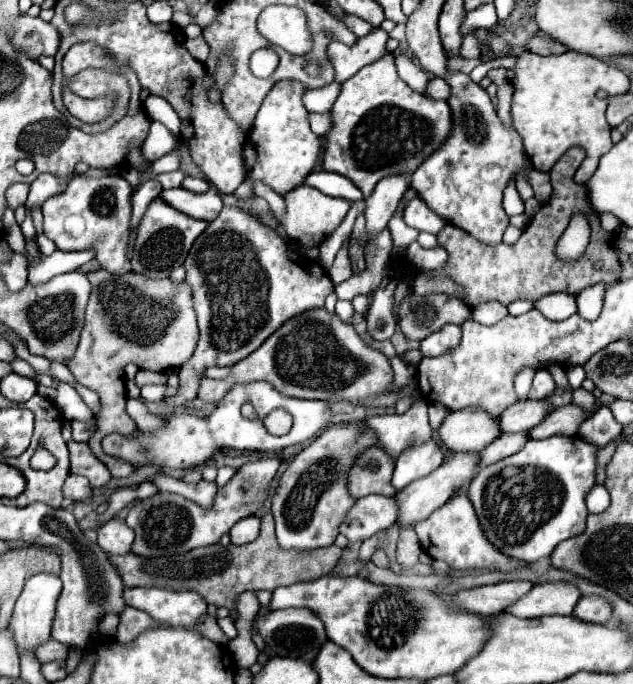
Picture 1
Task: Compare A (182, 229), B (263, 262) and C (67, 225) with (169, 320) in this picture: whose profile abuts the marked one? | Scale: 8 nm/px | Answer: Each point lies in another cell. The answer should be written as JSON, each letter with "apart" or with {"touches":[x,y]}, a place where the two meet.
{"A":{"touches":[148,276]},"B":{"touches":[196,321]},"C":{"touches":[115,273]}}

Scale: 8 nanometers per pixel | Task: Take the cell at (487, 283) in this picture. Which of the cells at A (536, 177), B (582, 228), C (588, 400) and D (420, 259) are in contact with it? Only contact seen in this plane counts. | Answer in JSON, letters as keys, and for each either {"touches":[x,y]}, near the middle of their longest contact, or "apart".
{"A":{"touches":[551,189]},"B":{"touches":[564,232]},"C":"apart","D":{"touches":[446,262]}}

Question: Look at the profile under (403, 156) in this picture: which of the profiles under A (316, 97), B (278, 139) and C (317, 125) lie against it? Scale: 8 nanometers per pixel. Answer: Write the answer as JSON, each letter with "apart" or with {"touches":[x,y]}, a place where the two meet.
{"A":{"touches":[337,97]},"B":{"touches":[323,151]},"C":{"touches":[331,124]}}

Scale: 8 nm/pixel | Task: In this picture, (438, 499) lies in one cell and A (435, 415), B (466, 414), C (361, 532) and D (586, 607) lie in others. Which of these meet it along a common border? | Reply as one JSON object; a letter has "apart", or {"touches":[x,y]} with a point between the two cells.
{"A":"apart","B":{"touches":[466,452]},"C":{"touches":[397,509]},"D":"apart"}

